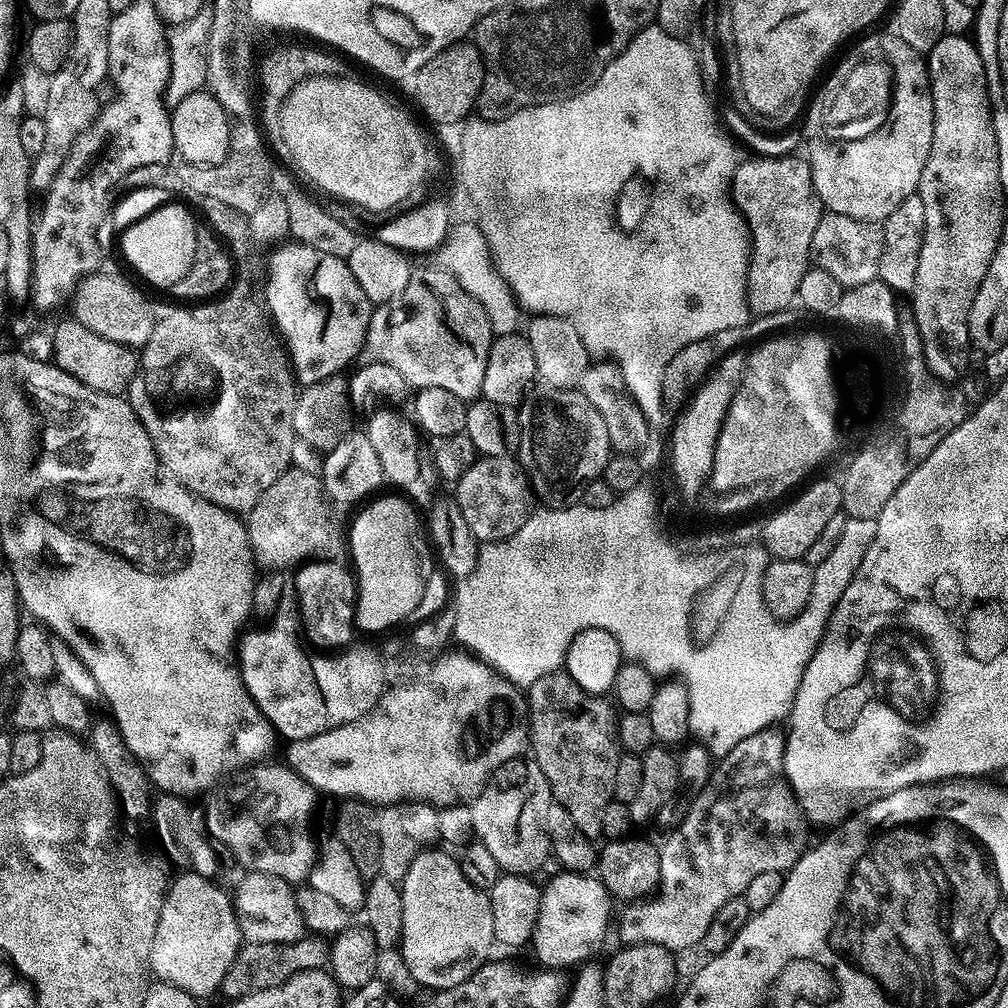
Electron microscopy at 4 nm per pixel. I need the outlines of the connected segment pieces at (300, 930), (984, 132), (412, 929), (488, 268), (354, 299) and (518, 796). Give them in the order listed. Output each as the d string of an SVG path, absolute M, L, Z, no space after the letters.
M248 872L240 880L240 886L234 891L234 907L236 917L240 920L240 934L250 944L294 944L305 939L306 927L302 910L296 901L296 888L288 881L274 874Z
M946 34L927 52L926 59L934 102L934 138L930 142L926 166L922 166L918 189L922 207L926 210L926 230L922 234L918 275L914 278L910 300L928 369L940 380L956 382L968 368L970 306L974 306L974 294L978 294L978 286L982 286L982 278L986 278L990 258L994 258L994 250L1006 226L1006 193L1002 190L998 166L998 142L992 125L992 105L988 103L986 70L975 43L967 35Z
M425 850L410 862L404 879L399 885L402 898L402 928L398 943L398 953L404 959L408 972L424 988L439 990L453 988L470 979L483 964L489 963L488 956L494 949L494 914L490 914L488 893L483 888L475 888L462 874L460 861L447 851Z
M453 223L447 238L435 250L434 258L435 263L453 275L467 294L482 306L492 327L493 337L511 336L519 329L516 327L520 324L521 306L516 300L516 295L510 290L506 278L502 278L502 274L497 270L494 258L490 254L490 246L482 234L479 223Z
M284 243L288 244L274 249L268 256L268 273L264 276L262 304L290 357L297 381L304 386L322 383L343 373L343 368L356 355L361 355L364 335L368 329L366 301L358 282L354 282L354 274L350 274L347 260L334 258L334 254L322 254L322 250L314 250L305 244Z
M517 758L506 762L492 773L487 786L478 799L473 800L474 836L494 854L498 866L514 876L531 877L547 860L550 847L544 828L546 812L553 802L546 774L531 758Z

